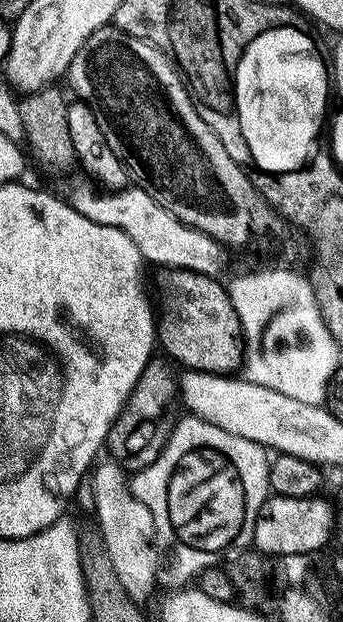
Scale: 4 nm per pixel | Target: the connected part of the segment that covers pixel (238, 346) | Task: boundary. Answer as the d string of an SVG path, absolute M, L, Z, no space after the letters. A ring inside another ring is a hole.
M165 267L159 268L158 273L158 301L156 297L156 309L160 316L156 321L156 341L159 346L162 345L166 348L165 356L169 358L171 362L177 363L179 366L186 369L196 369L199 373L217 373L219 375L230 375L235 372L234 368L241 366L244 361L244 342L242 339L242 324L240 319L236 315L236 311L232 307L230 302L230 295L225 284L221 285L221 280L209 277L208 275L200 275L199 273L193 273L187 269L167 269Z

